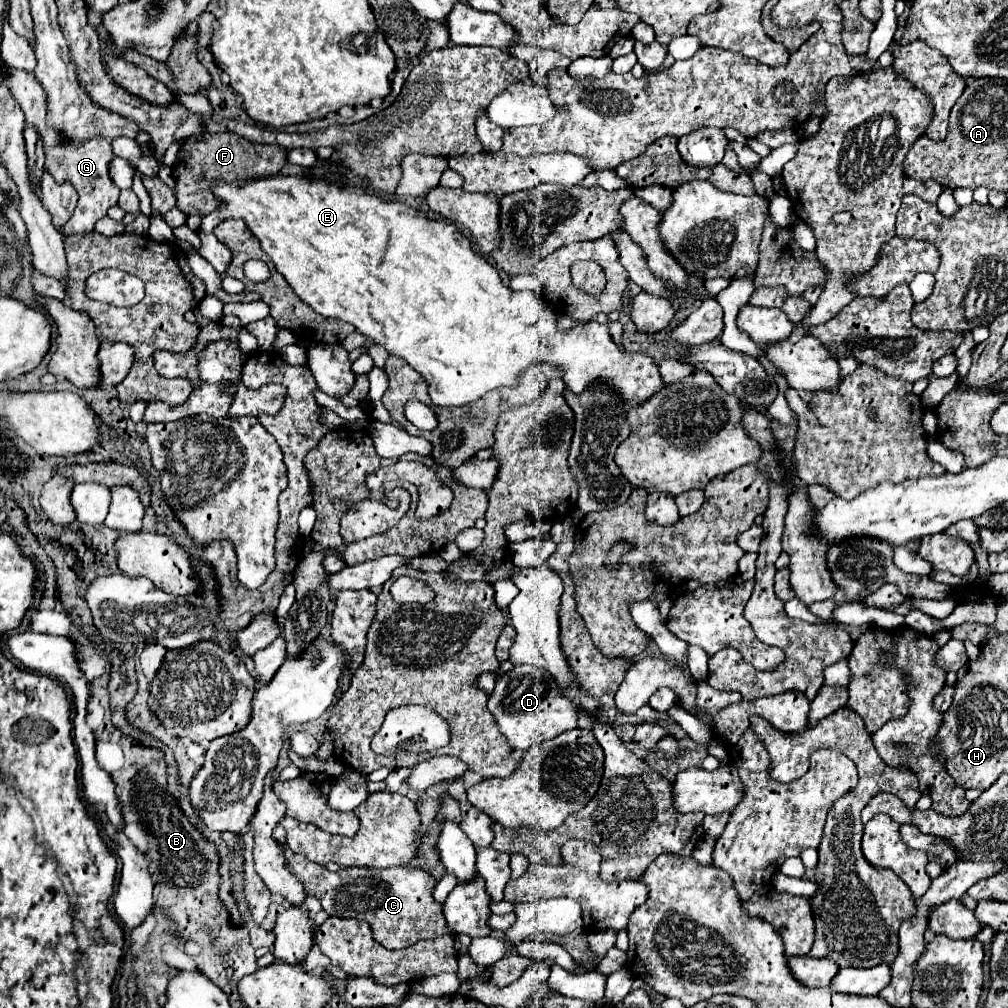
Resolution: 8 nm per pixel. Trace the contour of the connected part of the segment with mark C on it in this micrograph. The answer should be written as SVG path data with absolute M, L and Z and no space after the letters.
M296 853L288 855L286 867L302 881L308 895L314 895L316 899L320 899L320 903L322 903L322 907L328 915L354 917L354 919L368 921L374 929L374 939L378 943L382 943L384 947L404 949L404 947L414 945L416 941L436 939L436 937L448 933L448 927L446 927L446 921L444 921L444 915L442 915L442 905L436 903L434 897L432 897L432 889L436 885L436 879L422 869L414 869L414 867L392 867L392 869L344 867L338 873L330 873L326 867L312 863L304 855L296 855Z

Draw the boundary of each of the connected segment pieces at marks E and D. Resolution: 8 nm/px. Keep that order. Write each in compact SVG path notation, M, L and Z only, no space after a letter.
M264 177L264 179L254 179L242 187L236 187L232 183L214 183L212 191L224 201L216 211L212 211L210 215L206 215L202 219L200 231L202 233L210 233L220 221L224 219L244 219L248 229L258 237L264 253L274 261L274 265L278 267L278 271L288 279L288 283L294 287L296 295L300 295L302 301L306 301L316 313L320 313L322 317L336 317L342 321L348 321L356 327L358 333L366 335L372 343L382 345L390 355L398 355L402 357L408 365L412 365L428 383L428 393L434 405L442 405L442 407L458 407L458 405L466 405L472 403L476 399L480 399L482 395L486 395L492 389L498 387L516 387L520 383L520 375L534 363L538 361L546 361L548 365L556 365L562 369L562 381L566 385L568 391L580 395L584 393L590 385L608 385L624 403L626 409L642 405L644 401L648 401L652 395L656 395L666 383L662 381L662 375L658 371L658 365L654 363L652 357L644 355L644 353L632 353L632 351L624 351L620 349L612 335L608 333L606 325L598 325L596 321L588 321L588 323L580 323L572 329L560 329L558 327L558 317L556 313L540 301L540 297L532 291L512 291L510 287L506 287L500 279L498 269L494 269L484 257L476 255L472 249L470 239L466 239L460 229L454 223L446 223L446 221L434 221L428 219L426 215L422 215L420 211L416 211L414 207L406 205L399 201L382 201L376 195L366 193L360 187L342 187L336 183L328 183L322 179L308 179L308 177Z
M516 665L500 677L488 699L488 711L494 715L508 745L518 751L528 751L542 741L554 739L560 733L574 729L578 721L576 707L568 697L564 699L556 679L552 679L548 671L532 665Z

